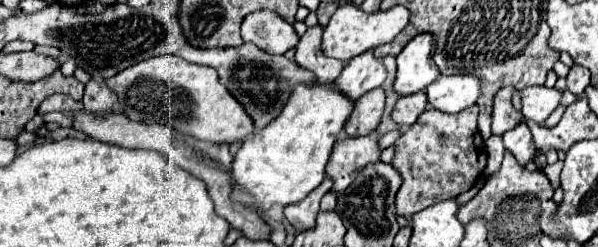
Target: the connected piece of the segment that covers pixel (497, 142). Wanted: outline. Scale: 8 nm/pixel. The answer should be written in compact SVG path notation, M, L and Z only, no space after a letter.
M491 136L489 140L485 140L485 148L487 148L487 168L485 168L485 176L493 176L495 172L499 172L501 162L503 162L503 140L501 136Z

